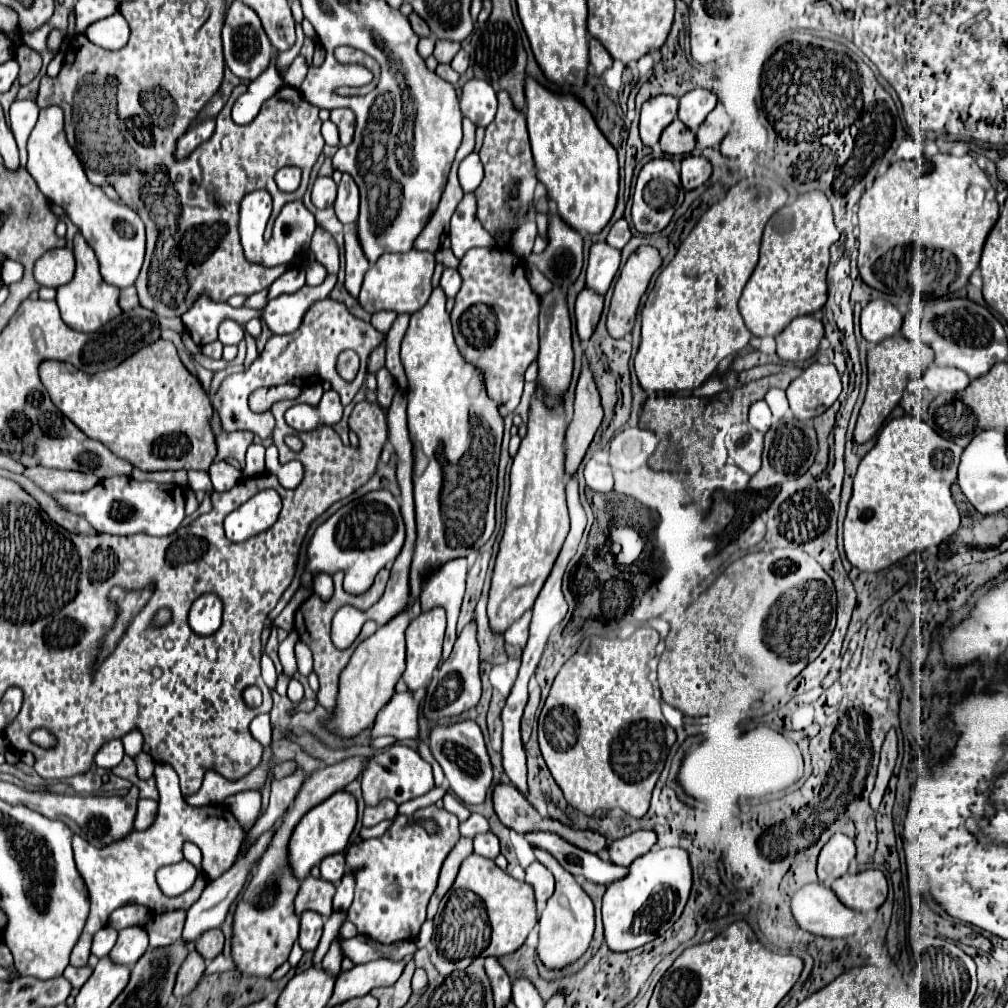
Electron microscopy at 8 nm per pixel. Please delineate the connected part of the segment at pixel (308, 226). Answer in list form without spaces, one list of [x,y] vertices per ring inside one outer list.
[[[294,201],[284,205],[280,211],[272,239],[264,245],[242,245],[244,253],[250,261],[262,263],[262,265],[286,265],[296,259],[298,251],[304,249],[304,245],[310,245],[312,233],[316,229],[314,215],[304,207],[302,201]]]

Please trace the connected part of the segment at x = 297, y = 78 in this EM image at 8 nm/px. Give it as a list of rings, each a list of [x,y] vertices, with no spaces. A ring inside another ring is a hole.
[[[298,55],[298,57],[292,61],[292,65],[288,67],[288,71],[286,71],[283,76],[285,86],[298,89],[304,81],[306,73],[308,73],[308,69],[310,69],[310,65],[308,65],[306,57]]]

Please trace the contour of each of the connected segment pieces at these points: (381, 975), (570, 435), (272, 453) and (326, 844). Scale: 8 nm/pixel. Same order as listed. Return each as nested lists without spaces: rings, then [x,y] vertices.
[[[380,959],[374,963],[354,965],[350,971],[342,971],[336,977],[332,999],[328,1001],[328,1007],[336,1007],[348,999],[368,995],[372,987],[388,987],[398,981],[406,961],[394,963],[390,959]]]
[[[584,361],[580,379],[576,385],[576,403],[574,403],[574,417],[568,425],[566,433],[566,473],[576,473],[578,465],[582,463],[600,423],[602,423],[602,403],[600,391],[596,387],[594,375],[590,365]]]
[[[270,445],[266,449],[266,469],[270,473],[276,473],[278,467],[280,467],[280,463],[278,463],[278,449],[276,449],[276,445]]]
[[[338,791],[320,805],[312,807],[294,827],[292,837],[288,841],[288,865],[292,869],[292,875],[298,881],[302,881],[304,877],[310,875],[312,867],[322,863],[322,859],[326,859],[332,853],[342,853],[344,847],[348,845],[348,837],[354,825],[356,825],[356,799],[346,791]]]

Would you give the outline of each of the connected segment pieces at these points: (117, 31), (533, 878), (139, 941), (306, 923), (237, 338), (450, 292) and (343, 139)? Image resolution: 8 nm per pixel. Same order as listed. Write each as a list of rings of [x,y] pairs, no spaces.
[[[114,13],[110,17],[106,17],[106,19],[100,19],[100,21],[92,23],[92,25],[88,25],[84,35],[92,43],[96,43],[96,45],[100,45],[104,49],[120,49],[130,39],[130,25],[122,17],[122,13]]]
[[[534,861],[526,869],[526,883],[530,883],[534,887],[537,914],[540,915],[546,906],[546,901],[554,893],[554,877],[552,877],[552,873],[542,863]]]
[[[128,927],[118,933],[118,941],[110,951],[110,959],[118,965],[134,965],[148,947],[148,935],[142,927]]]
[[[304,911],[300,915],[300,937],[298,943],[304,951],[314,951],[318,947],[318,941],[322,937],[322,925],[324,919],[322,915],[314,913],[314,911]]]
[[[224,321],[218,329],[218,339],[224,345],[238,345],[244,339],[244,327],[240,327],[236,321]]]
[[[444,269],[442,273],[442,279],[440,279],[440,287],[444,289],[446,297],[454,297],[458,291],[460,291],[460,285],[462,285],[462,277],[458,273],[458,269]]]
[[[332,109],[330,111],[330,121],[338,125],[340,129],[340,143],[346,147],[352,143],[354,129],[356,129],[356,117],[350,109]]]

